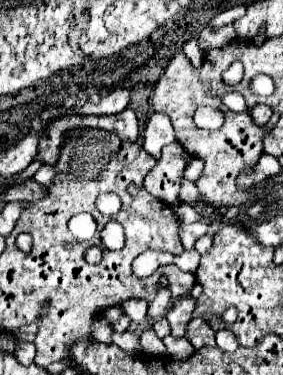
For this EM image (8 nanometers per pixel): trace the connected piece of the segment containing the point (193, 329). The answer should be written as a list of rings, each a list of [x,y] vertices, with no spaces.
[[[196,317],[188,323],[188,331],[186,331],[185,337],[194,345],[194,349],[200,349],[204,345],[210,345],[210,347],[216,345],[214,329],[202,317]]]

